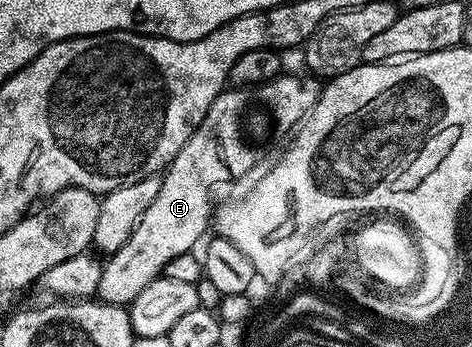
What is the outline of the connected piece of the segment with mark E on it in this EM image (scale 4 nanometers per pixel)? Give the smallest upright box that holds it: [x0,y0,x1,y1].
[96,73,318,308]

